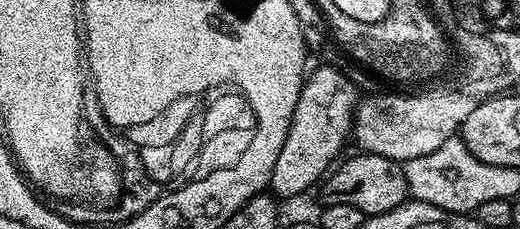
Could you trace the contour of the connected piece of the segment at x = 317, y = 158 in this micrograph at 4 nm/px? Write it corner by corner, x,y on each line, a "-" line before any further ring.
320,67
305,78
286,141
278,153
278,161
274,161
270,191
277,200
292,199
312,186
315,188
325,178
329,168
341,158
344,142
347,139
349,142
357,106
356,87
338,68

